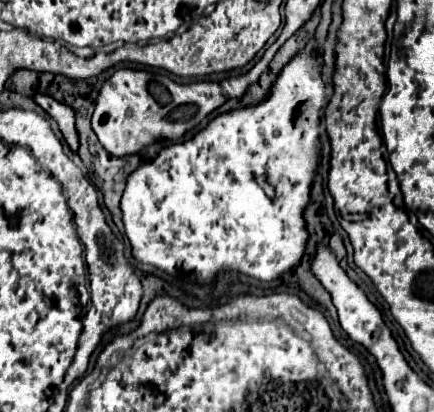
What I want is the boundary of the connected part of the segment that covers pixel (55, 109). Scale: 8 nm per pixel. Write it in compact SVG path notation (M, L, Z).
M35 96L35 102L59 124L59 130L61 130L63 138L67 140L69 148L73 152L77 152L79 136L77 136L77 130L75 130L75 112L69 106L53 100L51 96Z

